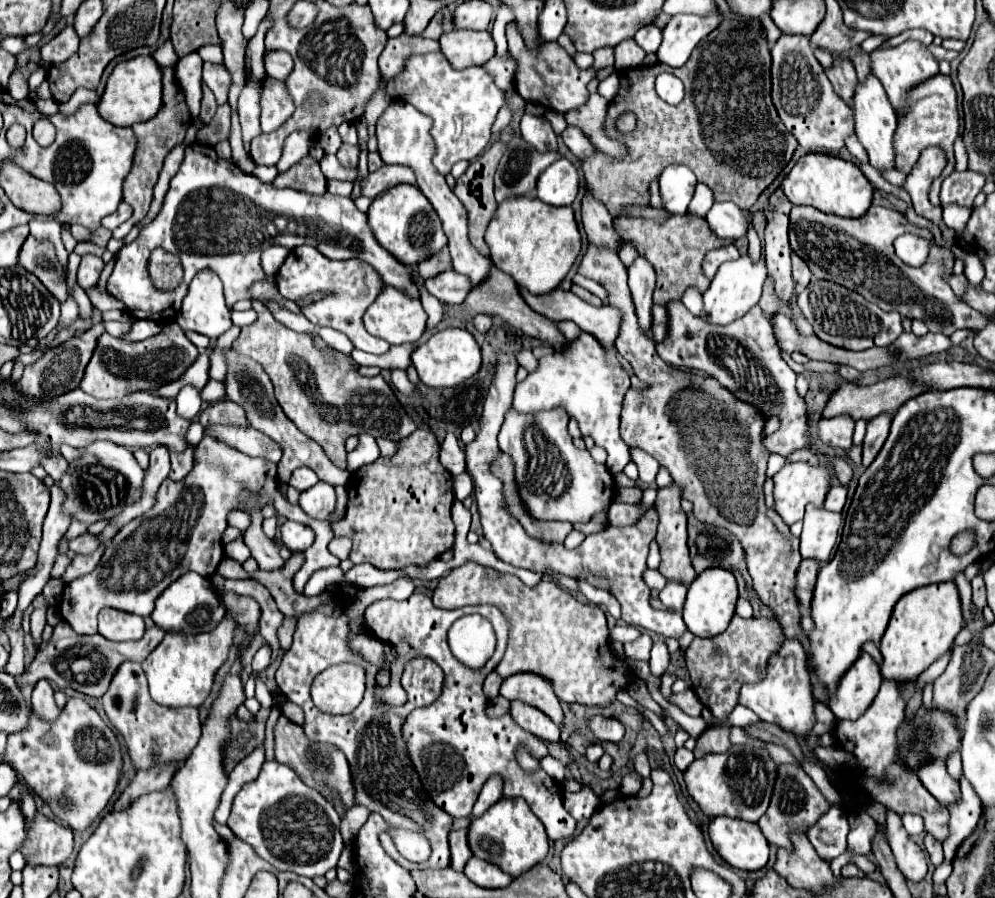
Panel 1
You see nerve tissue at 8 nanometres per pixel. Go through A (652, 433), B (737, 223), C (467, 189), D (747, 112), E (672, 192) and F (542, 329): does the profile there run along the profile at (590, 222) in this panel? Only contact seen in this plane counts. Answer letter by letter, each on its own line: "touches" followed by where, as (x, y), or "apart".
A: touches (604, 246)
B: apart
C: apart
D: touches (601, 201)
E: apart
F: apart

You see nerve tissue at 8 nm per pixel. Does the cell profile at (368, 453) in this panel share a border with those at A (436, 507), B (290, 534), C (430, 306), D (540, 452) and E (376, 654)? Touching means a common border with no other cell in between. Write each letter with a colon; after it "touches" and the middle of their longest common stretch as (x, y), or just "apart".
A: touches (365, 464)
B: apart
C: apart
D: apart
E: apart

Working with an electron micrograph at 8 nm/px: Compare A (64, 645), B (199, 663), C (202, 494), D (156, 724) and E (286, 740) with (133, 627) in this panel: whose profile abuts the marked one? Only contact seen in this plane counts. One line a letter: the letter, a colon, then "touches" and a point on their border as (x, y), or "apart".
A: touches (120, 641)
B: apart
C: touches (116, 609)
D: apart
E: apart

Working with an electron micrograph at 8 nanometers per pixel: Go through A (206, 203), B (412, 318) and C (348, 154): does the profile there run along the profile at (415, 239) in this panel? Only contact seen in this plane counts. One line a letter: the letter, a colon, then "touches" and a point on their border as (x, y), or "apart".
A: touches (384, 247)
B: apart
C: apart

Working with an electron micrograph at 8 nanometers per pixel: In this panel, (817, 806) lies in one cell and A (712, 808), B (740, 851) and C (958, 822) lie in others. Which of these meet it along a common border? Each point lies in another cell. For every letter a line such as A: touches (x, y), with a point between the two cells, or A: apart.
A: touches (770, 795)
B: touches (762, 833)
C: apart

